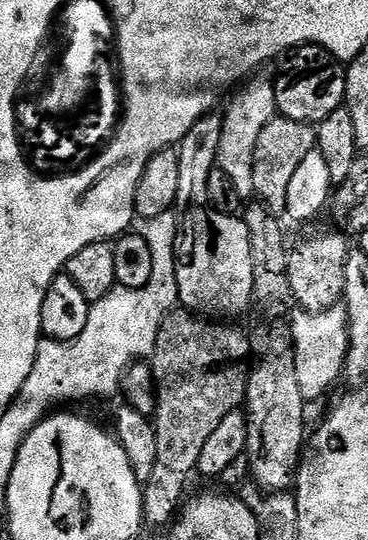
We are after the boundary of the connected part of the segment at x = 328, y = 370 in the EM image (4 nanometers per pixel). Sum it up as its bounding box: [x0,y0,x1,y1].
[291,305,349,401]

